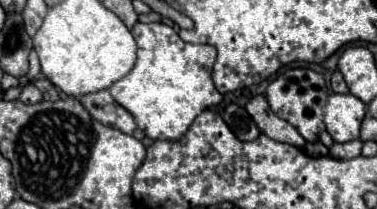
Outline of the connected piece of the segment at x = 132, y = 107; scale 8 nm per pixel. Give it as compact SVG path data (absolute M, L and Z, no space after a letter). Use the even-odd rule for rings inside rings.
M137 22L131 32L137 42L137 62L109 92L151 140L181 140L203 110L223 100L211 80L217 50L211 44L183 42L179 34L163 22Z

